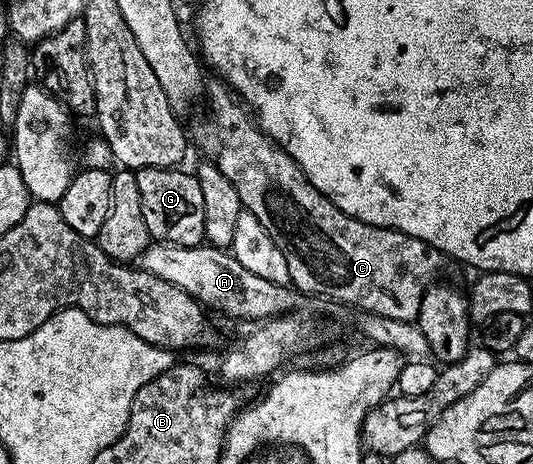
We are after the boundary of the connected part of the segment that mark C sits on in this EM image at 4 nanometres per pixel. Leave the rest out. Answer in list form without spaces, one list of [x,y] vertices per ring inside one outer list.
[[[222,79],[214,80],[215,81],[208,80],[205,85],[205,100],[207,99],[208,113],[205,124],[197,131],[197,141],[200,147],[211,156],[208,158],[213,159],[213,164],[225,175],[225,179],[229,179],[229,183],[233,183],[233,187],[237,187],[237,195],[241,199],[244,210],[253,215],[257,215],[261,227],[265,227],[265,231],[269,231],[273,243],[277,243],[277,247],[281,247],[281,251],[285,255],[285,263],[289,263],[289,275],[291,276],[290,284],[302,293],[314,294],[316,297],[324,297],[329,301],[338,302],[343,307],[356,305],[356,310],[365,313],[375,313],[379,317],[388,317],[389,319],[395,319],[397,321],[414,322],[419,316],[421,299],[425,295],[425,291],[429,286],[436,284],[436,282],[440,280],[439,272],[443,269],[445,254],[439,249],[434,249],[429,243],[417,239],[413,235],[405,235],[399,229],[382,229],[376,225],[361,223],[361,219],[353,219],[349,215],[345,215],[345,211],[338,209],[325,195],[321,195],[321,191],[317,191],[317,187],[313,187],[313,183],[307,178],[305,171],[301,171],[301,167],[287,154],[287,150],[275,144],[275,142],[259,128],[254,112],[243,104],[235,90]]]

